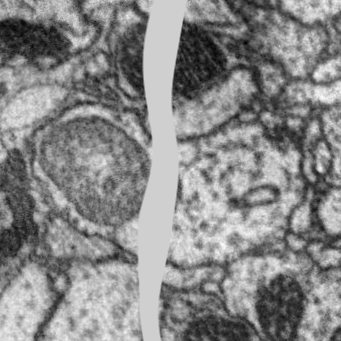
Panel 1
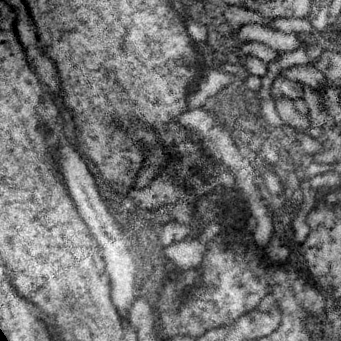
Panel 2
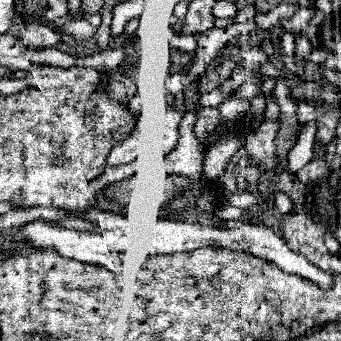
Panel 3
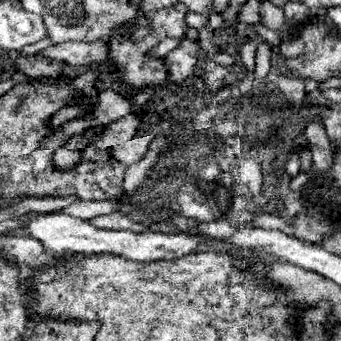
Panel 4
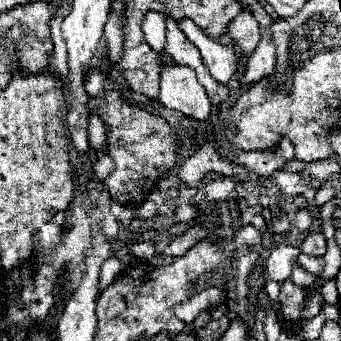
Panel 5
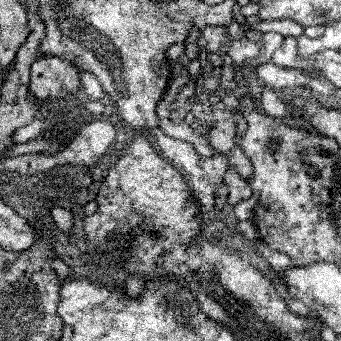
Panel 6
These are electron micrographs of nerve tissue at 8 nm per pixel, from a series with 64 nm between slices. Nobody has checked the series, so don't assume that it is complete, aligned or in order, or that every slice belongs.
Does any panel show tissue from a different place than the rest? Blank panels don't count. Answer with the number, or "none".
1

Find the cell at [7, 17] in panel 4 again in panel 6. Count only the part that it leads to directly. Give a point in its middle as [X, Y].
[2, 6]

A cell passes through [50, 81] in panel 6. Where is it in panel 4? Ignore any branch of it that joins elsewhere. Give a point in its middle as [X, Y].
[36, 66]

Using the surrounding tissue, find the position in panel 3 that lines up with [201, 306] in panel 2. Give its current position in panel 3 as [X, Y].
[330, 198]

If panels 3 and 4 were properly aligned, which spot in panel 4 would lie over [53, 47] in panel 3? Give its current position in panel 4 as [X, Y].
[44, 71]

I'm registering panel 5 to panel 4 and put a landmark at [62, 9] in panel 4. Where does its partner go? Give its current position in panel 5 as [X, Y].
[308, 33]

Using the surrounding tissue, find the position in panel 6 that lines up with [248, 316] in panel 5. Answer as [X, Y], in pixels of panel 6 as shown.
[326, 117]

